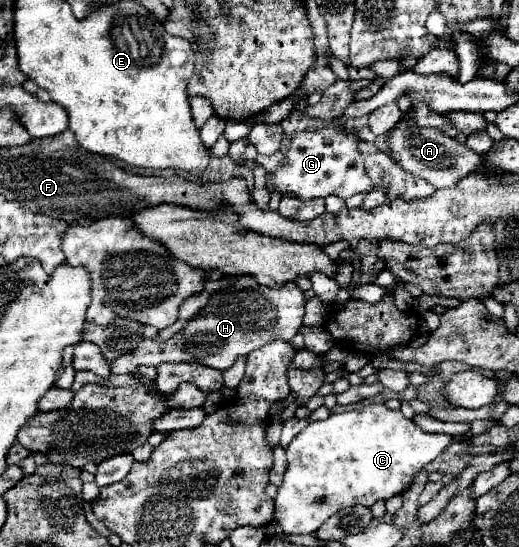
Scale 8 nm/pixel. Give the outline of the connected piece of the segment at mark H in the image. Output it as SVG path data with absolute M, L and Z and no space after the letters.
M250 276L224 278L230 280L232 286L210 294L208 304L196 318L186 324L186 328L182 328L166 342L150 338L142 340L134 354L128 354L110 364L112 374L132 374L140 364L158 366L162 362L198 362L210 368L226 370L234 364L236 358L248 356L254 348L260 348L270 340L280 338L290 342L294 338L294 334L302 326L306 304L304 294L296 286L296 282L286 282L278 288L268 288L258 284L256 278Z

